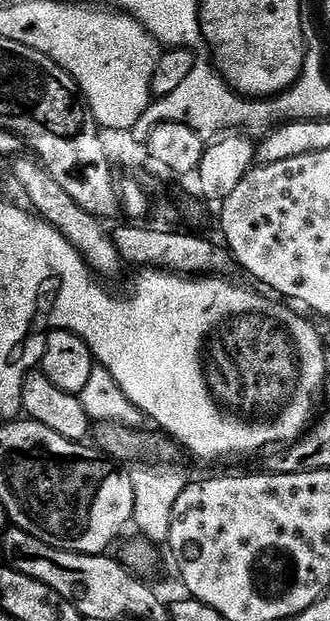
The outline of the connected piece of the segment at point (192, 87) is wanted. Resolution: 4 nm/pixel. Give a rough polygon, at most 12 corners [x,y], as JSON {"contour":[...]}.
{"contour":[[193,69],[156,98],[142,122],[177,121],[198,135],[255,127],[270,102]]}

